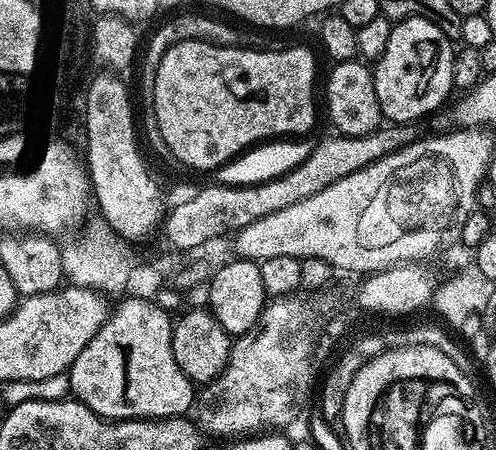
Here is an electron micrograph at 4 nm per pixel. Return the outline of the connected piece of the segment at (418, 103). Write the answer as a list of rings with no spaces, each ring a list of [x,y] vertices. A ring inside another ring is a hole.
[[[407,17],[405,21],[397,21],[390,31],[390,43],[386,43],[386,51],[375,62],[372,78],[374,91],[378,91],[378,103],[381,114],[392,123],[416,123],[419,117],[432,113],[444,100],[449,100],[448,92],[453,92],[452,59],[453,42],[430,19]]]

